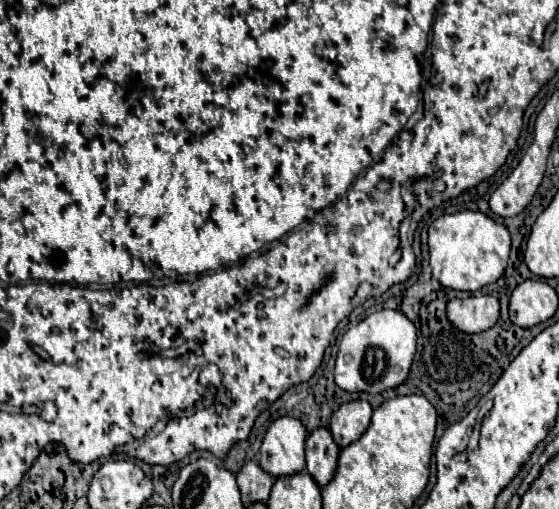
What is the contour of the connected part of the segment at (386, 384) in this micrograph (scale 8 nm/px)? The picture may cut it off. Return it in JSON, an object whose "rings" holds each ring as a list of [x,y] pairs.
{"rings":[[[380,310],[370,314],[366,320],[362,320],[356,328],[350,328],[338,348],[336,356],[336,368],[334,368],[334,382],[344,392],[366,392],[366,394],[380,394],[384,390],[396,388],[402,382],[406,382],[412,366],[412,358],[416,352],[416,328],[414,324],[398,310]]]}

